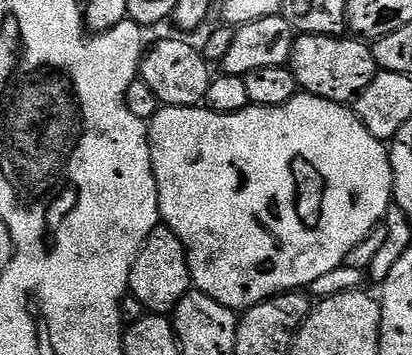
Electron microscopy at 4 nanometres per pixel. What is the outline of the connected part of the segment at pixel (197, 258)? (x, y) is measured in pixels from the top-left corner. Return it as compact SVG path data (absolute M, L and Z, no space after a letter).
M299 92L294 95L292 100L288 100L282 106L252 106L236 112L235 114L218 114L216 111L202 106L162 106L157 109L155 114L148 121L148 129L150 131L150 155L152 156L152 168L156 176L156 188L158 189L158 212L161 221L171 230L180 240L180 244L184 244L186 249L186 259L190 265L190 280L193 289L199 290L201 294L212 296L212 300L216 300L220 304L224 304L228 309L235 312L245 312L251 310L254 306L268 301L269 298L279 294L288 294L291 292L302 292L310 287L314 281L319 280L320 276L325 276L328 272L340 267L347 261L346 257L369 236L374 230L374 225L381 223L386 217L386 211L392 205L394 196L394 181L392 180L392 168L390 167L390 152L384 145L383 139L372 136L372 132L368 132L368 128L364 128L364 124L354 113L349 105L333 102L332 100L324 100L317 98L305 92Z

